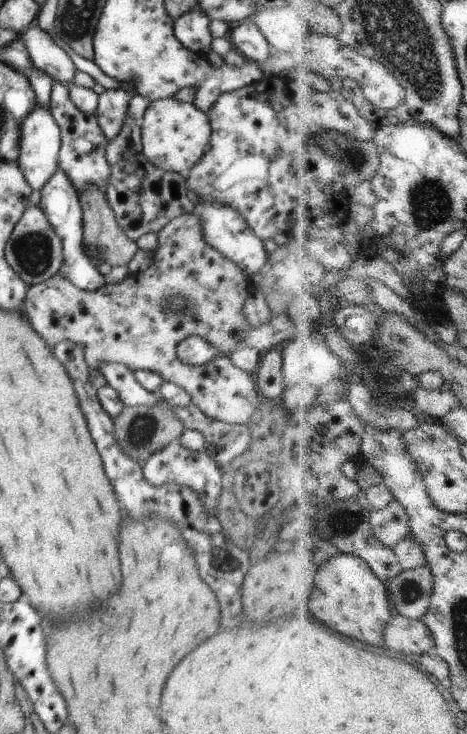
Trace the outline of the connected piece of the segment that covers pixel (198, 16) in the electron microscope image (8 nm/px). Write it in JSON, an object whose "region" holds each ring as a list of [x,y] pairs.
{"region":[[[198,4],[196,9],[174,21],[174,37],[187,50],[206,56],[211,50],[213,40],[209,24],[210,20],[207,14]]]}

